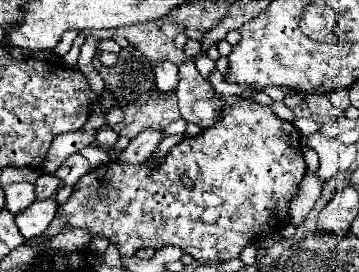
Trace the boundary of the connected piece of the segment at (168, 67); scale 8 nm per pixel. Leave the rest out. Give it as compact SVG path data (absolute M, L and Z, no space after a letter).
M159 62L155 66L155 82L161 92L175 90L175 84L179 84L179 70L171 62Z

